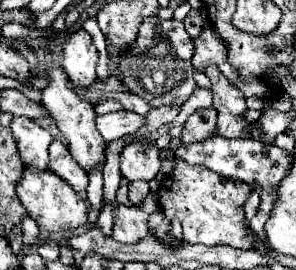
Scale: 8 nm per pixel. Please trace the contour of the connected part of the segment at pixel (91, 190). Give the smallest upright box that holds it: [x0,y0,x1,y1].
[86,165,103,223]

